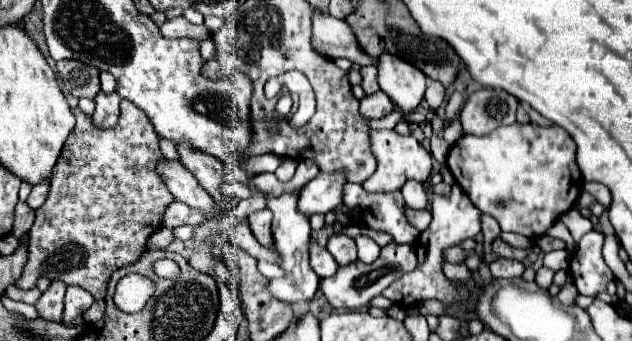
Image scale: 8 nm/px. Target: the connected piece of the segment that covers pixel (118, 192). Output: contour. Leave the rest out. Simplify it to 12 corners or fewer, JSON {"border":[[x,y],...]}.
{"border":[[78,107],[18,286],[104,300],[174,202],[154,126]]}

